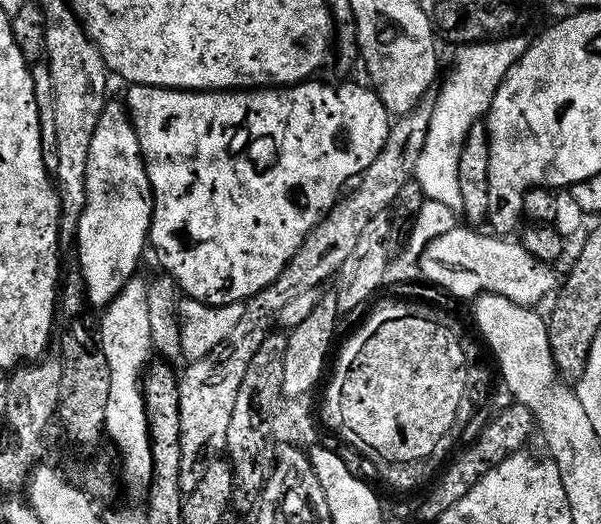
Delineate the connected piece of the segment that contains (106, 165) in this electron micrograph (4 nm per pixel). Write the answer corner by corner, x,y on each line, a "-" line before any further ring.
109,102
103,108
97,128
93,134
93,144
89,146
88,204
81,218
77,237
77,251
81,274
87,287
87,303
95,310
106,310
125,290
130,280
136,279
143,251
148,251
151,235
151,220
155,217
155,196
151,193
151,183
147,168
143,164
143,151
139,145
139,135
131,124
131,117
122,103

